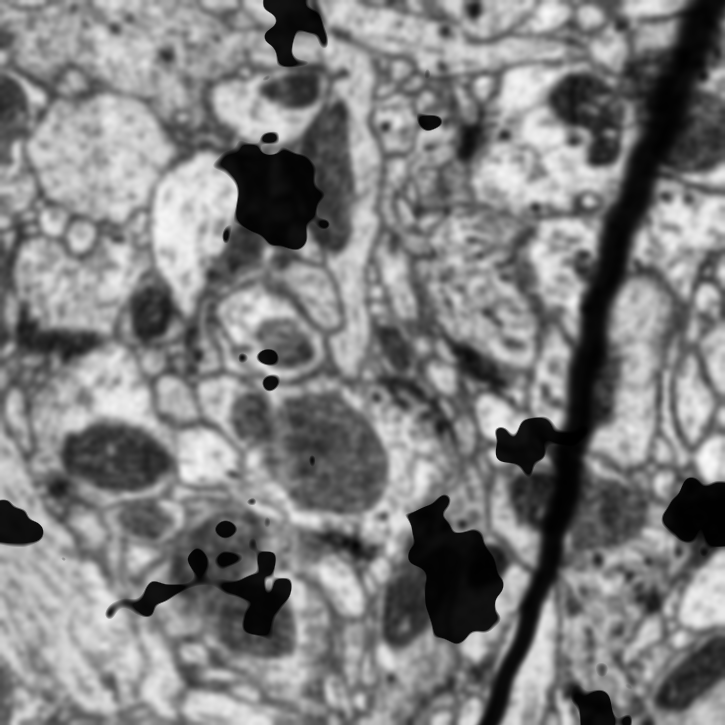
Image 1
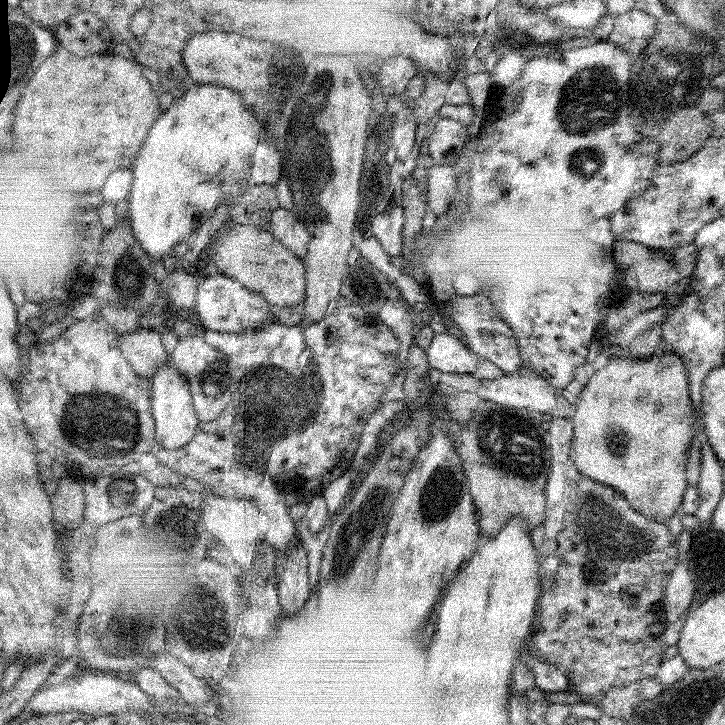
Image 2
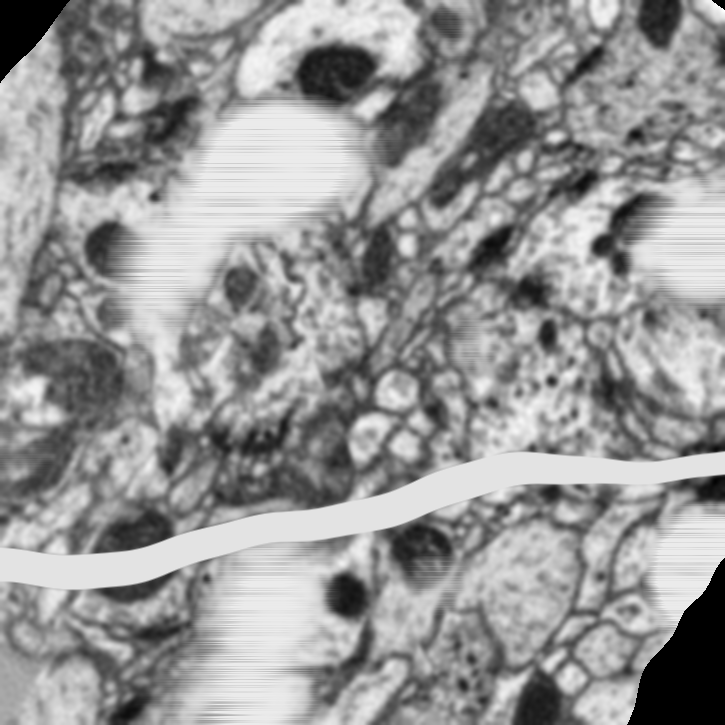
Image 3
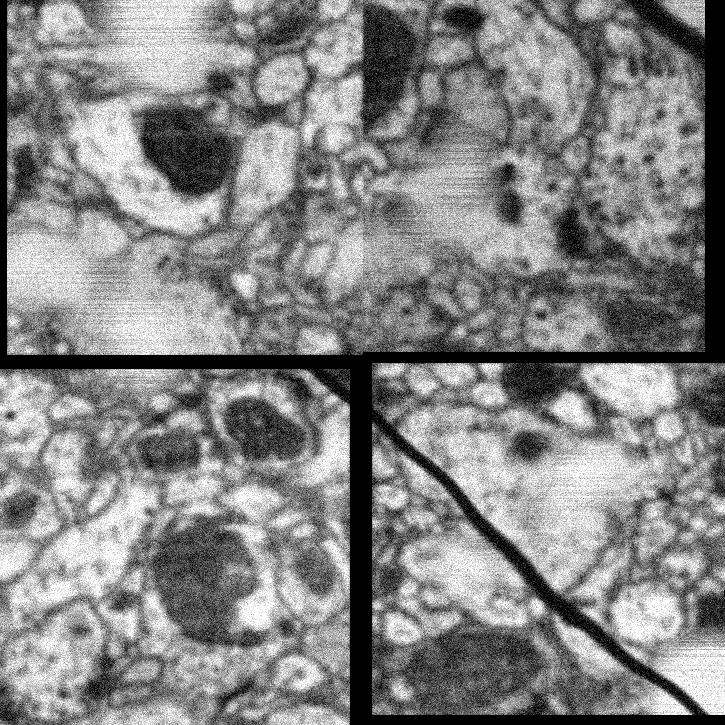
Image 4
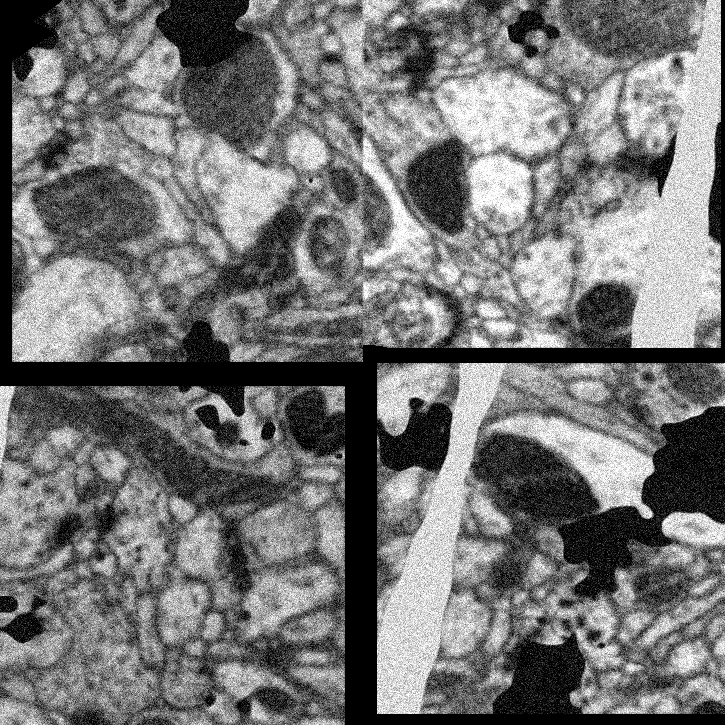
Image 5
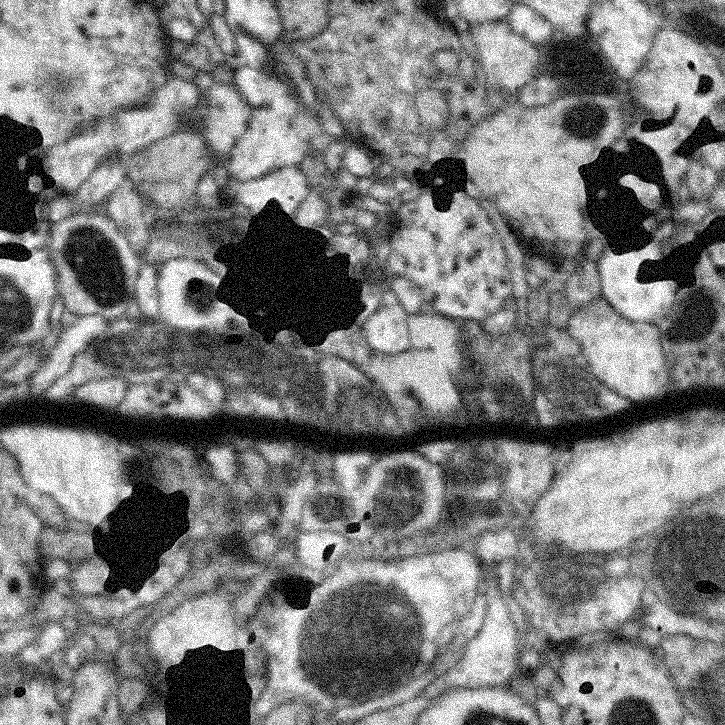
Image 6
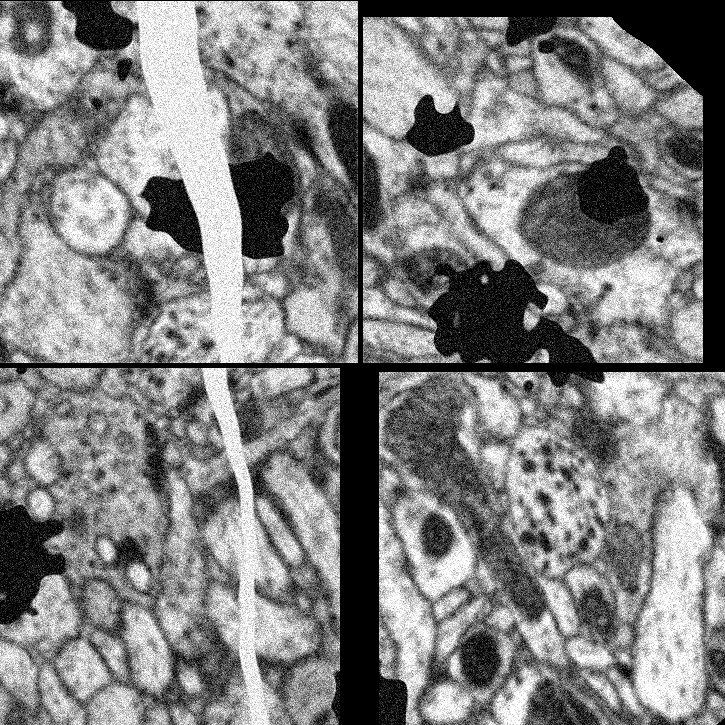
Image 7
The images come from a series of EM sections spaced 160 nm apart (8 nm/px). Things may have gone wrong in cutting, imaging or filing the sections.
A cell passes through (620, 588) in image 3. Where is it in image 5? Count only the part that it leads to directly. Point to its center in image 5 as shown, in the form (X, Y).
(180, 609)

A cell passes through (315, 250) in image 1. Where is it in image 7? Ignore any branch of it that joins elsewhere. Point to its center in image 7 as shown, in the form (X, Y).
(409, 340)

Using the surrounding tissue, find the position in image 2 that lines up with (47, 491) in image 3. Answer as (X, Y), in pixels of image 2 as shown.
(150, 649)

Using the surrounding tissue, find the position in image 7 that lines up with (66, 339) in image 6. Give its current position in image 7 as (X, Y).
(537, 653)

